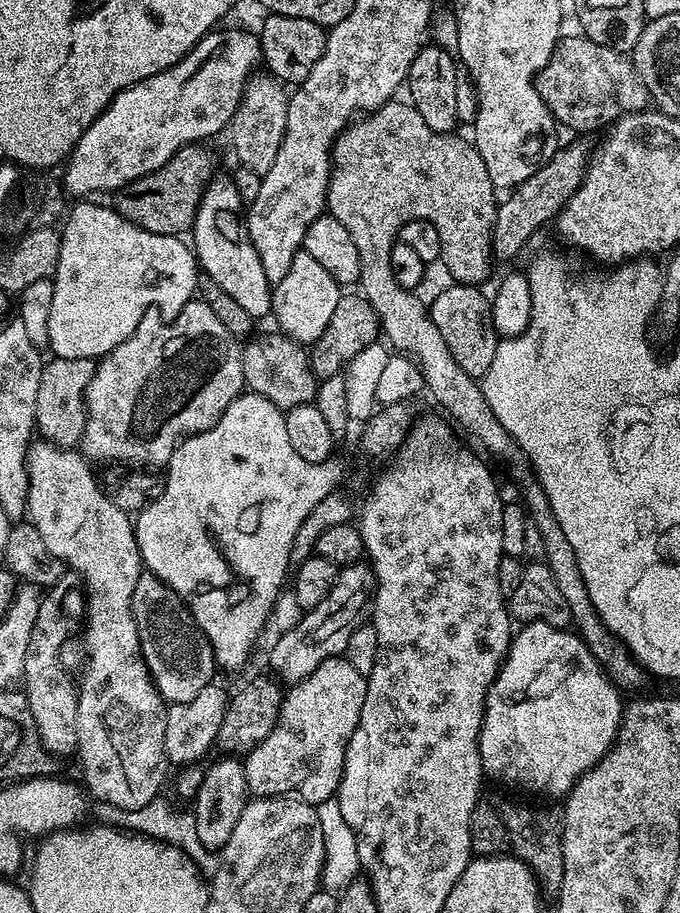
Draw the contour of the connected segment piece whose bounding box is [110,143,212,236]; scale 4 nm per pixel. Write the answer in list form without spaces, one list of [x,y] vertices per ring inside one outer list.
[[[199,143],[185,144],[158,170],[120,188],[111,197],[114,211],[142,230],[163,236],[180,236],[191,229],[200,208],[200,198],[212,168],[212,156]]]

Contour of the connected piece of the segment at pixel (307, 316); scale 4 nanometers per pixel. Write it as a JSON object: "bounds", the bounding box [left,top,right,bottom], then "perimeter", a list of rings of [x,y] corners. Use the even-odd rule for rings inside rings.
{"bounds":[271,251,342,346],"perimeter":[[[298,251],[294,254],[294,262],[290,262],[290,270],[286,270],[286,278],[278,282],[272,289],[271,319],[276,319],[275,326],[281,333],[296,341],[301,346],[311,346],[316,339],[330,326],[330,318],[338,306],[342,295],[342,286],[310,254]]]}

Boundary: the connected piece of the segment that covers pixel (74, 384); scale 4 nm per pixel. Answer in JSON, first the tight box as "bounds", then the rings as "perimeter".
{"bounds":[36,358,96,449],"perimeter":[[[52,358],[43,365],[36,395],[36,426],[45,441],[57,448],[75,449],[84,436],[84,392],[96,369],[96,360],[61,360]]]}

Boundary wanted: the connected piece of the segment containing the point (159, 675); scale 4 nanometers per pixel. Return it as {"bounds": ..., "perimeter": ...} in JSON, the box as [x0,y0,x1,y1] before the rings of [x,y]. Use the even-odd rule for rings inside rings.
{"bounds":[132,571,218,704],"perimeter":[[[141,571],[138,586],[134,586],[132,613],[138,630],[140,653],[152,675],[160,697],[168,704],[188,702],[207,684],[213,683],[218,665],[212,645],[194,622],[183,600],[151,572]]]}

